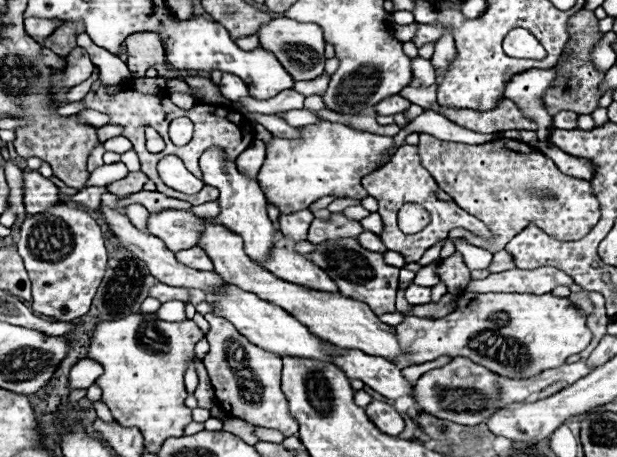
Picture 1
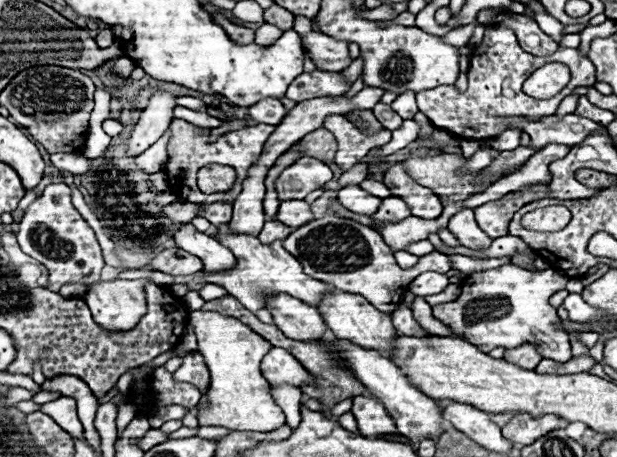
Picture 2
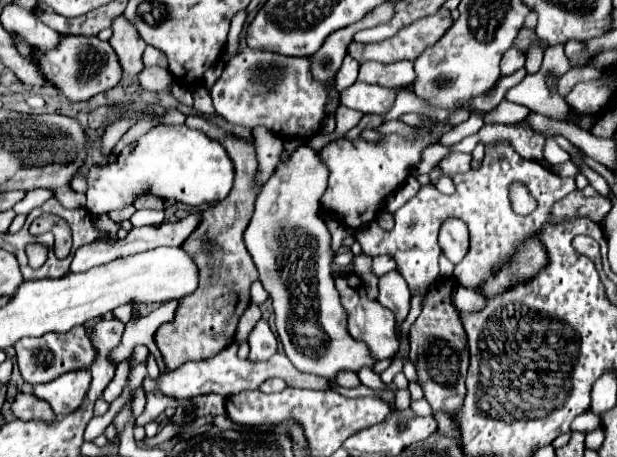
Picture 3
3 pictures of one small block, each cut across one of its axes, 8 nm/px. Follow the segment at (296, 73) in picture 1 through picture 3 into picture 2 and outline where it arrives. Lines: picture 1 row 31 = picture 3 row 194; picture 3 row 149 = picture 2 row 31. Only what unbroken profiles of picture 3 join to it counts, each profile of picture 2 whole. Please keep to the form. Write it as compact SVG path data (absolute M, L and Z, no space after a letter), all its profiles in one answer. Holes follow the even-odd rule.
M296 16L294 30L302 36L302 46L308 52L308 56L314 60L316 68L330 70L330 72L334 70L342 72L344 68L352 64L348 42L330 38L328 34L322 34L322 32L312 32L310 18Z

